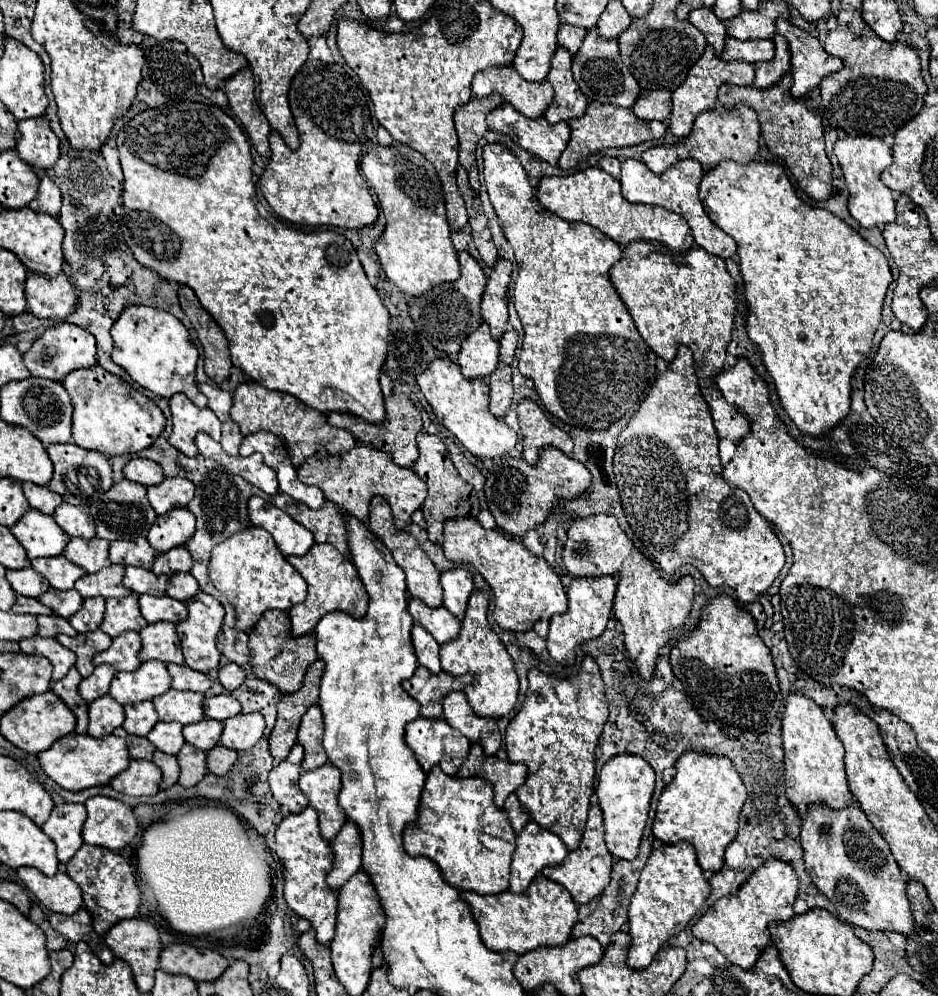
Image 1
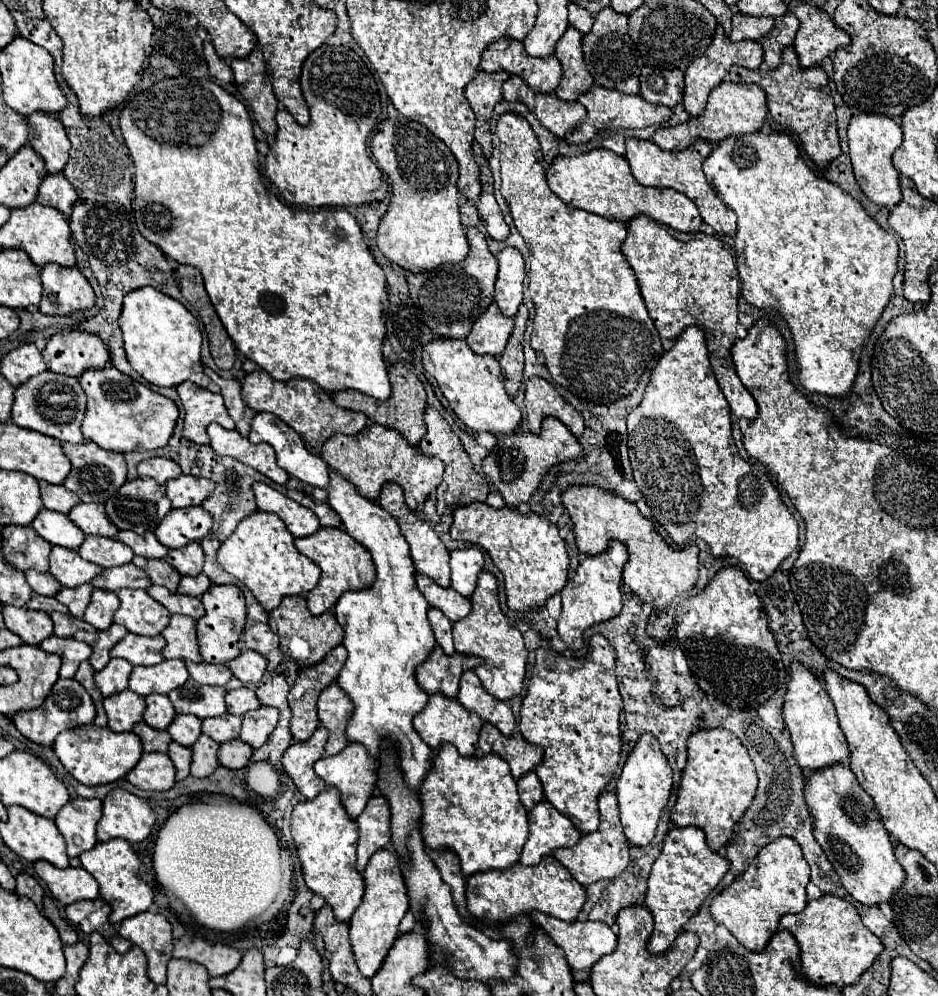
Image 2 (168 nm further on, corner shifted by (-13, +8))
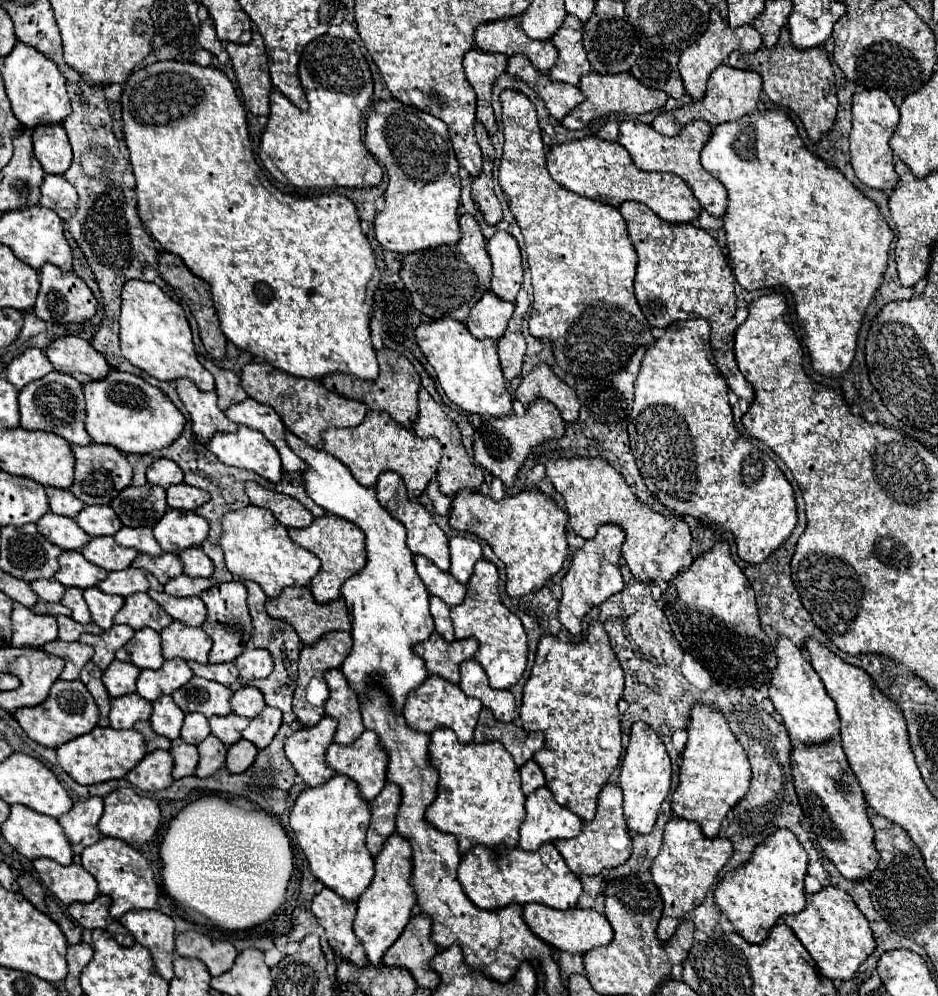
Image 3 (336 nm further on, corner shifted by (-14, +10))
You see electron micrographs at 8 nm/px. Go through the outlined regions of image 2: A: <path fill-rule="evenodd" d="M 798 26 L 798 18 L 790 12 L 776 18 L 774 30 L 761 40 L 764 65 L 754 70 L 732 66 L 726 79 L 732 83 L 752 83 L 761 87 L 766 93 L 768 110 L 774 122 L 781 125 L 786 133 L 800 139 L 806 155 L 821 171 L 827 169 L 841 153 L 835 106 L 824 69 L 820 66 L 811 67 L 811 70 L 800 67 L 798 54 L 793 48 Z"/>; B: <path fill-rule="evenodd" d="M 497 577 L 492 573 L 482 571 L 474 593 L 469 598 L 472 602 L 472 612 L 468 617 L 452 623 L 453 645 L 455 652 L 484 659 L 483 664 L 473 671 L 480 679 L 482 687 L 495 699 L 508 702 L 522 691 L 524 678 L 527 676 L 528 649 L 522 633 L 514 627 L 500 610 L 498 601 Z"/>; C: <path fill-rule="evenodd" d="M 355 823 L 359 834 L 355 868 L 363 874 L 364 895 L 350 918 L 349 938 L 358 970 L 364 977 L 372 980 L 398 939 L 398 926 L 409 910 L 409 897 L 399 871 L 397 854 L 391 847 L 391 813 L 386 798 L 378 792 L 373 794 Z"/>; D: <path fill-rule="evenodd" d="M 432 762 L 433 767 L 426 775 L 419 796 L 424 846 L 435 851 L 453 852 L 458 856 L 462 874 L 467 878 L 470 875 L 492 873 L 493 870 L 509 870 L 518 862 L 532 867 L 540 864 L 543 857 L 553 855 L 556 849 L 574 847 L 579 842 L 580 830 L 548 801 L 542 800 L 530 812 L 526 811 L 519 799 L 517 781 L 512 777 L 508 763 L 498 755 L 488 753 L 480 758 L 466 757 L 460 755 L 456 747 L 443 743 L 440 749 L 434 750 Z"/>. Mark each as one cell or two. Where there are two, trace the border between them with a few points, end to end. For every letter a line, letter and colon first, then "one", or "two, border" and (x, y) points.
A: two, border (792, 46), (788, 46), (781, 53), (781, 61), (774, 68), (768, 68), (764, 65)
B: one
C: two, border (390, 847), (378, 850), (365, 864), (363, 873)
D: two, border (528, 812), (529, 832), (522, 847), (519, 861)

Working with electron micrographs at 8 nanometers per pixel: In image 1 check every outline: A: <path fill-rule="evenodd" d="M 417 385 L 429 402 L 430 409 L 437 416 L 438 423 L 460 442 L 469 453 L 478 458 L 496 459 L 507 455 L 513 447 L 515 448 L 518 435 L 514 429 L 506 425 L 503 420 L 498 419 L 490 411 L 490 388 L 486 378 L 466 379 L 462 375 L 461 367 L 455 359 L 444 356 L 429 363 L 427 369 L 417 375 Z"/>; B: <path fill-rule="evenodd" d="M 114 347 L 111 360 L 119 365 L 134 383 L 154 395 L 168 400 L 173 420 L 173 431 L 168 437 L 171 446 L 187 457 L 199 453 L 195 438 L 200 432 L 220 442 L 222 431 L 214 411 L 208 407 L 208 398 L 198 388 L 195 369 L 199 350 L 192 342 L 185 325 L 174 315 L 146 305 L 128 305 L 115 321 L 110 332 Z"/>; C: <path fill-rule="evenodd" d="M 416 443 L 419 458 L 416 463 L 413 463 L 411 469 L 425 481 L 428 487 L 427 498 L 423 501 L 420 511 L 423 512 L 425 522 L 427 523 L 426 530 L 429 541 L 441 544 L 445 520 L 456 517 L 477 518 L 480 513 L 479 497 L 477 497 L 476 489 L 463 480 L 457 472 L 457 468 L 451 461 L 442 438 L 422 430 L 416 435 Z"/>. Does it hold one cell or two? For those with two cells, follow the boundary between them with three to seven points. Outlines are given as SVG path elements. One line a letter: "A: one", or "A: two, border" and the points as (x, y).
A: one
B: two, border (167, 399), (177, 392), (183, 392), (198, 406), (207, 407)
C: one

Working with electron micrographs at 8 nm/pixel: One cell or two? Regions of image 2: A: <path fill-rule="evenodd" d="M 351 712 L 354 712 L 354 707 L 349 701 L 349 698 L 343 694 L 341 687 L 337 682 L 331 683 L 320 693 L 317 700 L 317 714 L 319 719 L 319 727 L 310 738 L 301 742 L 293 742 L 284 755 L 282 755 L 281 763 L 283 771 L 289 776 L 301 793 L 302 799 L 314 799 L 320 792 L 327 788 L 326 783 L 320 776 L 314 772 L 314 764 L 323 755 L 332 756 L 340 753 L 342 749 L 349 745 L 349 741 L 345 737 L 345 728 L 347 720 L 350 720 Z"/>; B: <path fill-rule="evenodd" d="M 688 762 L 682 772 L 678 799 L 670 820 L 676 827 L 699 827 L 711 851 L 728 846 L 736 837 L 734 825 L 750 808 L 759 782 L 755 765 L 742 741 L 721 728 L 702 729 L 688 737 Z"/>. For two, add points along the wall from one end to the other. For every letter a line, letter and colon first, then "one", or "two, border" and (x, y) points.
A: two, border (319, 726), (321, 725), (327, 731), (327, 738), (323, 748), (324, 754)
B: one

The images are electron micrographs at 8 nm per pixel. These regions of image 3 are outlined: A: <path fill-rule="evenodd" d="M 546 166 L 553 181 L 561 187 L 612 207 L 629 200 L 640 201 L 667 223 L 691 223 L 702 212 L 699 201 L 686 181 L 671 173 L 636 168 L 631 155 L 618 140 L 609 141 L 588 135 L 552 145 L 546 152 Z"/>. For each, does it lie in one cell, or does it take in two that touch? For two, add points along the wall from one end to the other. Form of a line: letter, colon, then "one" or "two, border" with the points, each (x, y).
A: one

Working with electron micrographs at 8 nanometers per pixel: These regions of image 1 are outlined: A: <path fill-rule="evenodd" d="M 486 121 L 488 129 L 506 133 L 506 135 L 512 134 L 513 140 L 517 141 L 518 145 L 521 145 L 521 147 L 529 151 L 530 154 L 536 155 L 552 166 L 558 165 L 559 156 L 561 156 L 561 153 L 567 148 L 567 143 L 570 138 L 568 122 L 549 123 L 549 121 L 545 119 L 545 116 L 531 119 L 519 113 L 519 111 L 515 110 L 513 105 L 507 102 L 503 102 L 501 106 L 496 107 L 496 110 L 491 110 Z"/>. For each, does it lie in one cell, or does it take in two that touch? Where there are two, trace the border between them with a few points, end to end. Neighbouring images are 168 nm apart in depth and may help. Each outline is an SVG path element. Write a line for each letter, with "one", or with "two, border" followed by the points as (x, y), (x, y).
A: one

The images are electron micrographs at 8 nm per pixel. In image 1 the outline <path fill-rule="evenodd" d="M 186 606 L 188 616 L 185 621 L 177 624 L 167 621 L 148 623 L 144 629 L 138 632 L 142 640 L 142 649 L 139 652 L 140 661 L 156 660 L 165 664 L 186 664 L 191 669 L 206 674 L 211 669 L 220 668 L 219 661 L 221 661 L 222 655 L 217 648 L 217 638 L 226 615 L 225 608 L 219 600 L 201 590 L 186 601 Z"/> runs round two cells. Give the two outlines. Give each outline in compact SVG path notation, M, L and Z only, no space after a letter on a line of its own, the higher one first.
M199 590L191 599L186 601L188 616L185 621L176 624L176 633L179 636L183 652L184 664L191 669L208 674L211 669L220 668L221 653L217 648L217 638L222 629L226 615L225 608L215 597Z
M167 621L148 623L138 633L142 640L140 661L156 660L165 664L184 664L180 639L176 633L176 623Z

